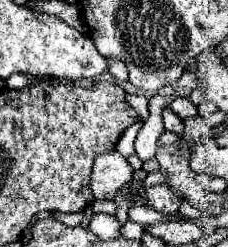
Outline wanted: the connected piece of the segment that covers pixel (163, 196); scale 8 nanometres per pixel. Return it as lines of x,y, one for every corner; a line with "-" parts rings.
155,185
145,189
145,203
153,207
159,213
177,213
181,199
167,187
167,185

